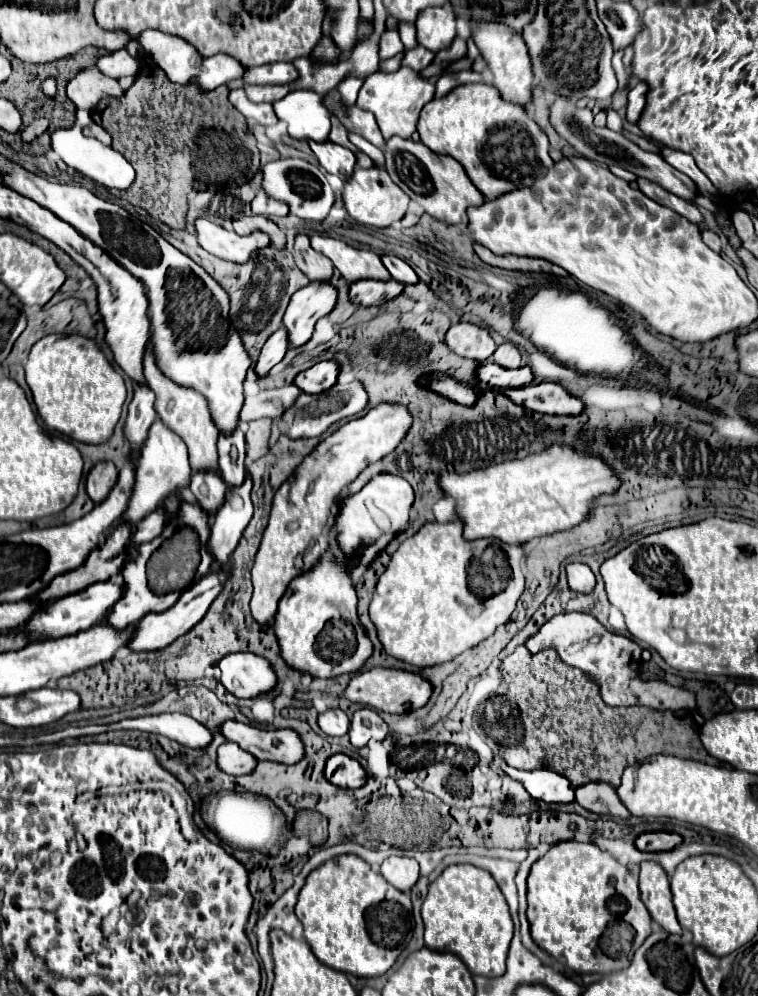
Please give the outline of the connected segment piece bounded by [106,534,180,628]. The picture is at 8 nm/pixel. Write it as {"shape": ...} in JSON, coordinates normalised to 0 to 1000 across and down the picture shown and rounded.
{"shape":[[[216,536],[203,540],[201,544],[195,546],[185,546],[179,556],[169,562],[169,566],[161,570],[161,578],[164,578],[164,586],[166,586],[166,594],[161,596],[161,600],[156,602],[156,606],[150,606],[148,614],[140,618],[140,624],[145,624],[150,631],[169,631],[179,624],[185,624],[195,614],[211,614],[211,612],[222,612],[235,600],[237,600],[237,594],[222,594],[216,598],[206,598],[198,588],[195,588],[195,582],[193,582],[193,564],[195,564],[195,558],[216,544]]]}

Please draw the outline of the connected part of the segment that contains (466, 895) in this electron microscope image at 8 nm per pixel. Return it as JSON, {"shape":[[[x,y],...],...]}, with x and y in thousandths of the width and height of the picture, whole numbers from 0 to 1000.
{"shape":[[[602,867],[591,869],[567,890],[565,890],[565,900],[559,902],[557,908],[557,922],[559,922],[559,946],[567,954],[586,954],[602,958],[623,978],[636,978],[641,982],[654,982],[668,976],[668,958],[673,952],[678,928],[670,916],[670,908],[654,892],[654,886],[649,884],[646,876],[639,876],[636,871],[620,869],[620,867]]]}

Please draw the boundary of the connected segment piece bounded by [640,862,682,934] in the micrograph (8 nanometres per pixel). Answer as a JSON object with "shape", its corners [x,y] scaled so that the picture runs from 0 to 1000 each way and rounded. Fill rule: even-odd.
{"shape":[[[850,865],[844,873],[844,902],[855,912],[858,920],[871,928],[876,936],[900,938],[900,930],[892,924],[892,916],[887,910],[881,880],[868,867]]]}

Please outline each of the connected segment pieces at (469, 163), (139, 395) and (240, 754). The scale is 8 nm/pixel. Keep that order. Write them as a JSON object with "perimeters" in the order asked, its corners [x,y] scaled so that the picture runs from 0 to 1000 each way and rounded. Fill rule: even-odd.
{"perimeters":[[[[612,84],[586,98],[567,100],[554,112],[551,133],[567,151],[604,161],[641,201],[702,187],[731,165],[715,129],[697,116],[694,108],[665,102],[646,84]]],[[[179,386],[177,400],[169,408],[169,420],[166,420],[166,428],[164,428],[174,458],[182,458],[182,454],[195,438],[195,430],[201,428],[203,422],[206,422],[203,394],[193,386]]],[[[296,745],[288,751],[288,771],[303,779],[330,777],[338,771],[338,761],[330,755],[319,753],[314,747]]]]}

